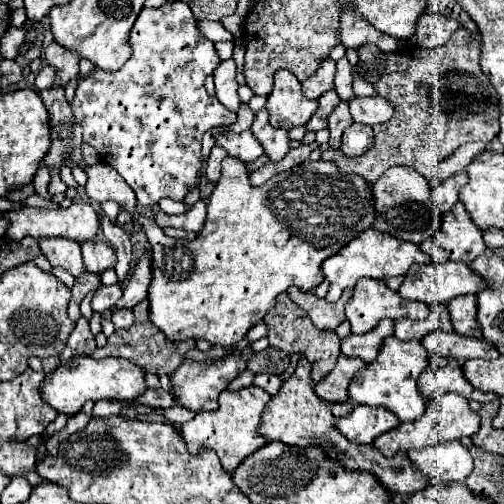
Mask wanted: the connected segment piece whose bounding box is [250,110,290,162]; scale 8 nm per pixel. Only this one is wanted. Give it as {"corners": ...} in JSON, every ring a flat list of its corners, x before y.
{"corners":[[260,110,256,114,250,130,260,140,262,148,264,148,264,154,270,158,270,162,280,162,288,154,288,150,290,150,288,130,272,128,268,124,268,112,266,110]]}

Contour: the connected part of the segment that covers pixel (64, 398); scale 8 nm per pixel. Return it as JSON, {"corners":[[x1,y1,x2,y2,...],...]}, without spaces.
{"corners":[[76,356,70,364,62,364,54,374,44,378,42,398,56,410,66,416,74,416,82,410,86,402,98,400,120,400,132,402,140,398,148,390,144,380,144,370,140,370,134,362,126,358,102,358,94,360,90,356]]}

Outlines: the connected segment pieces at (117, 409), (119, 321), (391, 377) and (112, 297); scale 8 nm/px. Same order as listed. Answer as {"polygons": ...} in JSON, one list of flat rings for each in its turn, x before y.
{"polygons":[[[100,402,100,404,94,404,92,408,92,414,96,418,108,418,108,416,116,416,122,412,122,406,126,404,108,404,108,402]],[[120,310,116,316,112,316,112,322,116,328,130,328,134,324,134,314,132,310]],[[388,336,378,352,378,358,366,364,364,370,358,370,348,388,350,400,354,404,366,406,384,406,392,410,402,422,416,420,424,412,424,398,418,388,418,378,428,366,428,350,420,340,398,340,396,336]],[[118,284,114,286,100,286,92,298,92,310,102,314,110,304,116,304,116,300,122,296,122,288]]]}

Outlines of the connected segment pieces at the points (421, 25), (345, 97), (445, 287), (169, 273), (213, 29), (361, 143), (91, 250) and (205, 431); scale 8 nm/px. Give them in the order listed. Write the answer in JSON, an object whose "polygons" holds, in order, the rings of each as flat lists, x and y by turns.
{"polygons":[[[422,14,418,18,418,26,416,26,416,32,410,38,410,42,418,48,436,48,436,46,444,44,458,26,460,24,450,16]],[[346,58,338,60,336,66,338,66,338,72,336,72,336,80,334,82,336,82,338,98,340,98,340,102,352,102,356,98,356,94,352,90,352,74,350,74,352,66,348,64]],[[448,260,444,264,436,264,436,262,428,262,422,266,412,266,406,276,404,282,398,288,398,294,404,300,418,300,418,302,426,302,426,304,448,304,452,298,462,296,462,294,478,294,484,290,484,278,480,274,476,274,466,262,454,262]],[[224,158,222,160,222,176,220,180,216,182,210,198,208,198,208,220,204,224,204,228,198,232,198,236,194,240,188,240,188,238,170,238,162,232,162,228,150,220,144,222,144,228,146,228,146,236,148,236,148,242,150,242,150,250,152,250,152,280,150,280,150,286,148,286,148,302,150,302,150,320,166,334,168,340,188,340,188,338,194,338,194,340,208,340,212,346,232,346,236,342,240,342,246,332,258,322,262,320,262,316,272,310,276,306,276,298,278,294,286,292,290,286,296,286,304,292,308,290,314,290,322,280,324,280,324,274,320,270,320,264,336,254,342,246,346,246,354,236,358,236,362,230,370,228,372,226,372,220,374,220,374,208,372,208,372,194,370,194,370,184,366,184,364,178,356,176,356,174,340,174,340,170,332,164,332,162,304,162,304,164,298,164,282,174,278,174,276,178,270,178,268,182,264,182,262,186,254,188,248,184,248,172,246,172,246,166,244,162,238,162,238,160,232,160,232,158]],[[198,22,202,34,212,40,212,42,220,42,220,40,232,40,232,34,228,34,228,30,222,24,216,22]],[[352,124,344,130,342,136,342,146,340,150,344,152,344,156,348,158,356,158,362,156,370,146,372,146,372,128,366,124]],[[94,240,82,242,82,258,86,268,96,274,114,268,116,264,116,252,106,242,94,242]],[[248,386,240,392,220,392,220,408,214,412,198,412,190,422,182,424,180,432,182,438,188,444,188,450,192,454,196,454,198,446,208,446,212,450,216,450,222,466,226,472,234,472,238,468,238,464,248,458,252,452,256,452,258,448,262,448,268,440,258,432,260,422,262,422,262,410,268,404,270,396,258,388,258,386]]]}

